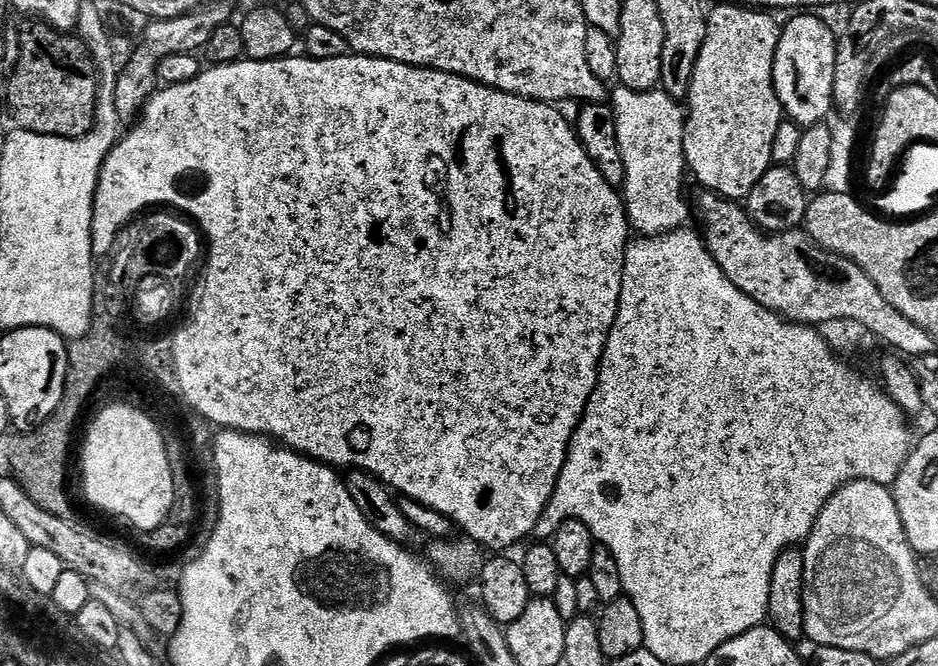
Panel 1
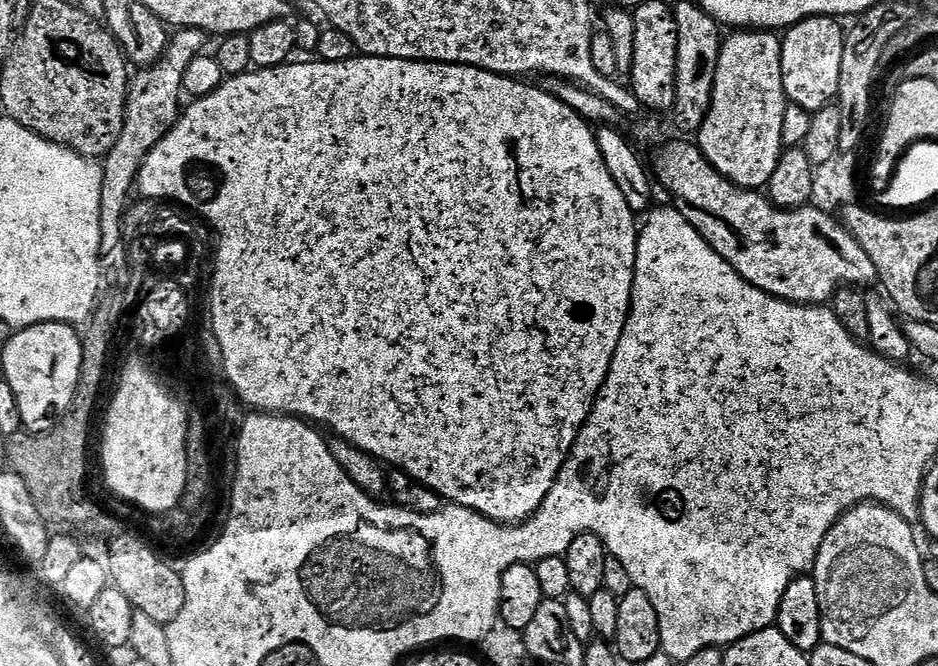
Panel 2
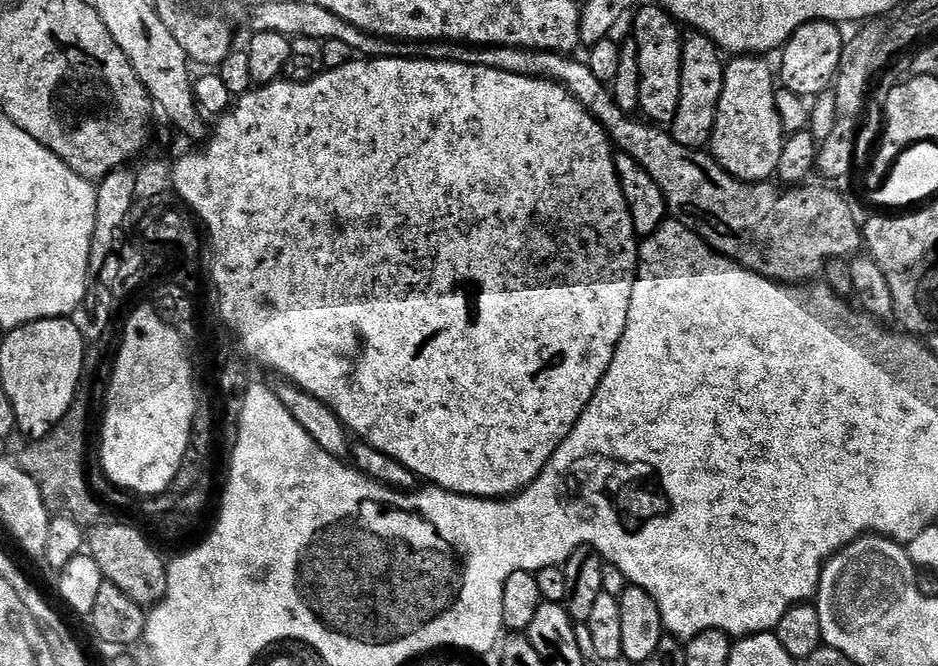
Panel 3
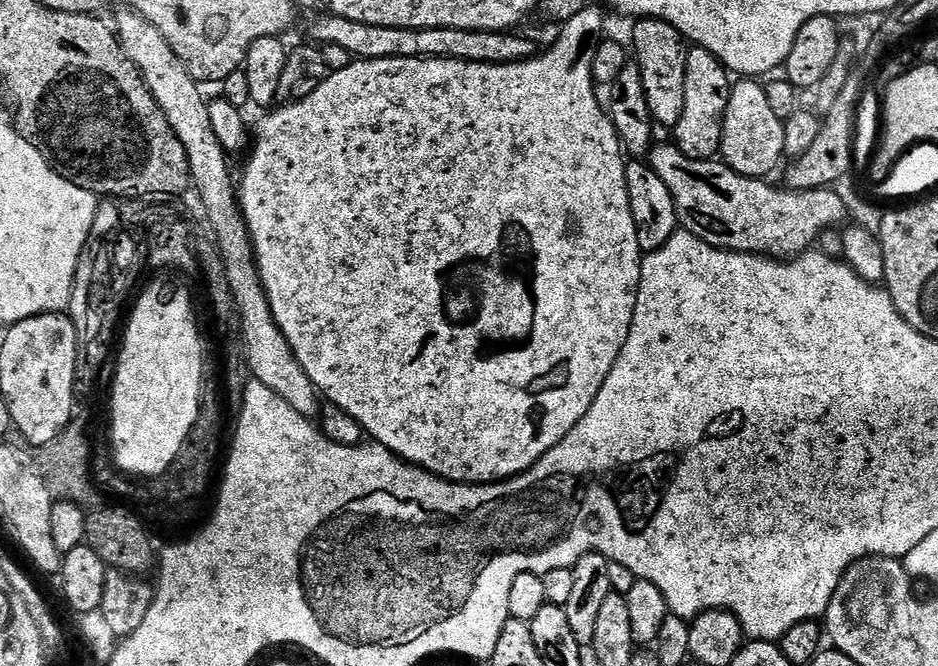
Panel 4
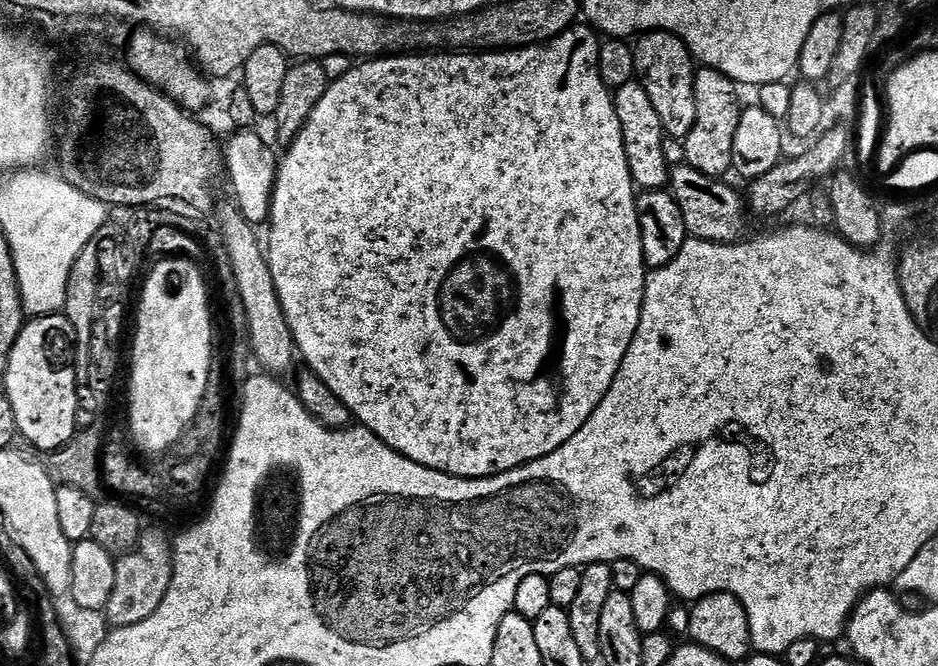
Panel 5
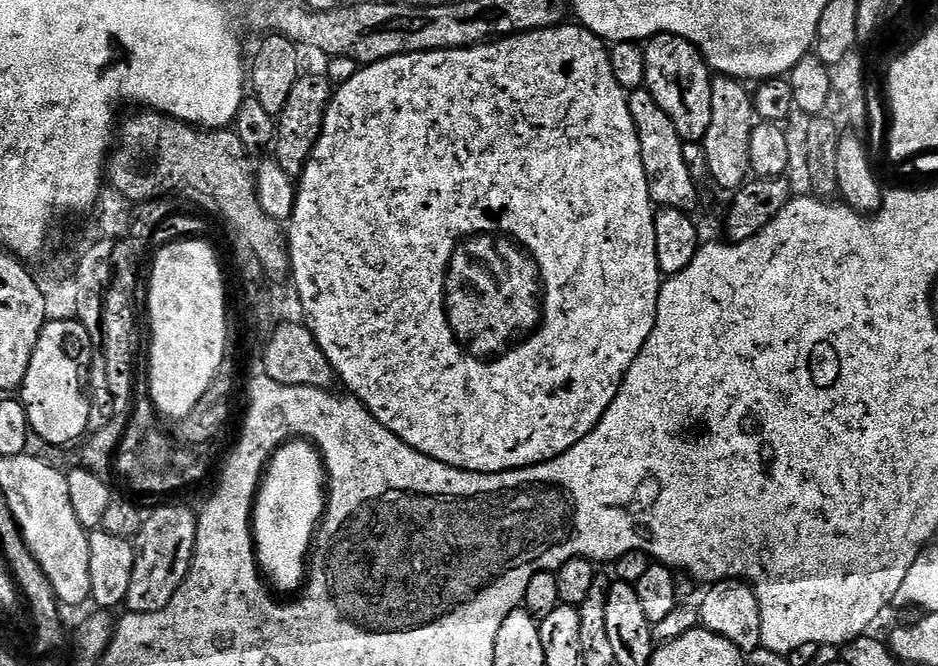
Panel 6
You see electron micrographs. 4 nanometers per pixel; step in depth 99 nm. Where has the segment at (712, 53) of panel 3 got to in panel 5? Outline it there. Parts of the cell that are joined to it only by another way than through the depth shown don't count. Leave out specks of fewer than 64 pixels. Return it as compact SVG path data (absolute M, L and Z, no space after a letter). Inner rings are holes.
M699 67L694 74L695 124L684 139L685 161L692 168L716 179L733 169L734 134L740 125L742 106L738 104L735 81L713 68Z

